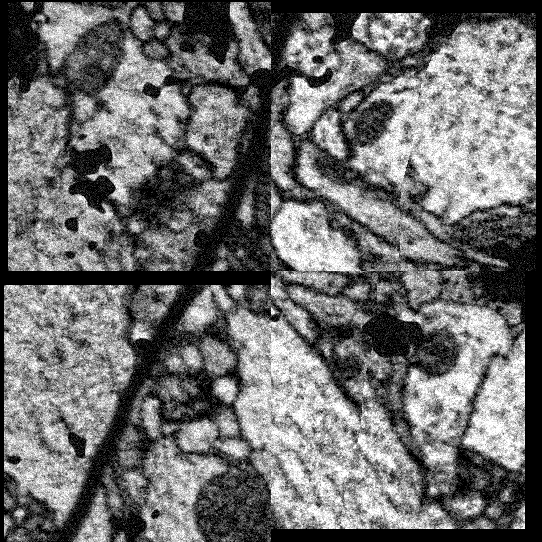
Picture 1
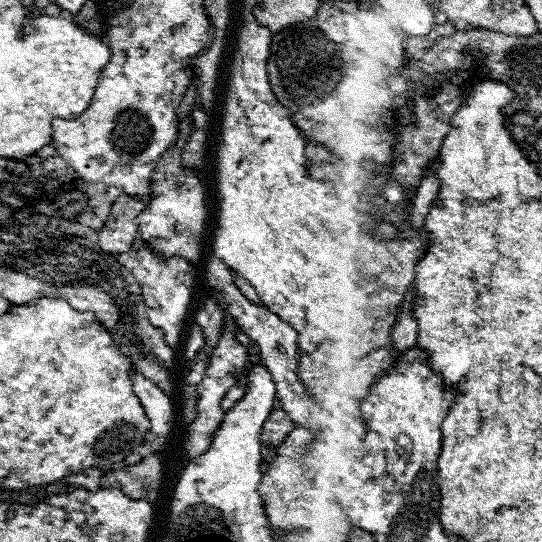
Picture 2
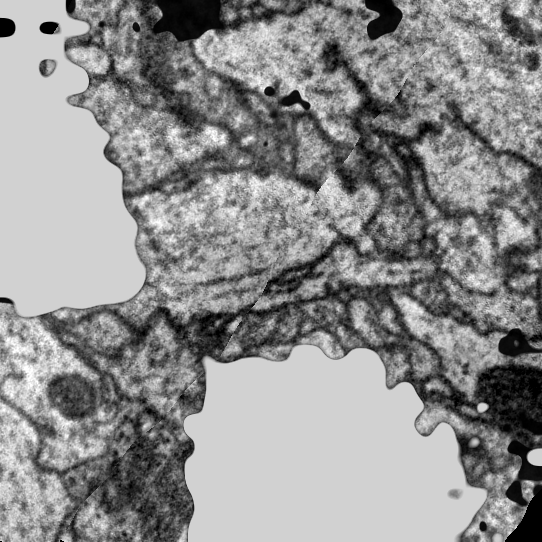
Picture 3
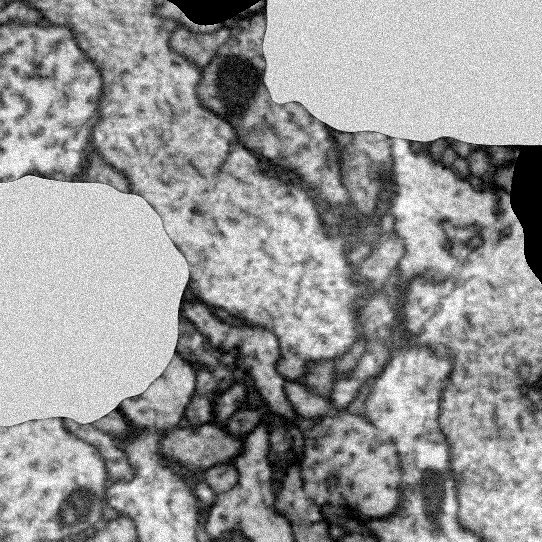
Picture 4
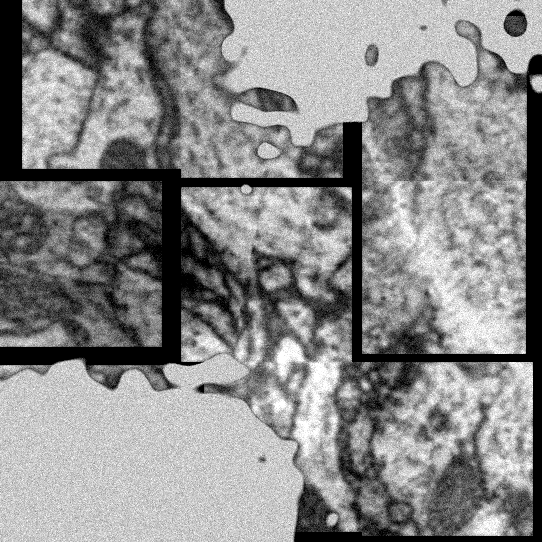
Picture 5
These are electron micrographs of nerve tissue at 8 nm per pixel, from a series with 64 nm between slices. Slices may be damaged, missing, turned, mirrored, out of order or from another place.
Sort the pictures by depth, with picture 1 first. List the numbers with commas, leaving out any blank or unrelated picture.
1, 5, 2, 3, 4

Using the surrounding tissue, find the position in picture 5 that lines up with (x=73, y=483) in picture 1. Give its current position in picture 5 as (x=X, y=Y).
(x=489, y=102)

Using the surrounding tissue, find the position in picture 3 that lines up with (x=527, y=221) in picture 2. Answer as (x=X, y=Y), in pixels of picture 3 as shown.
(x=313, y=28)

